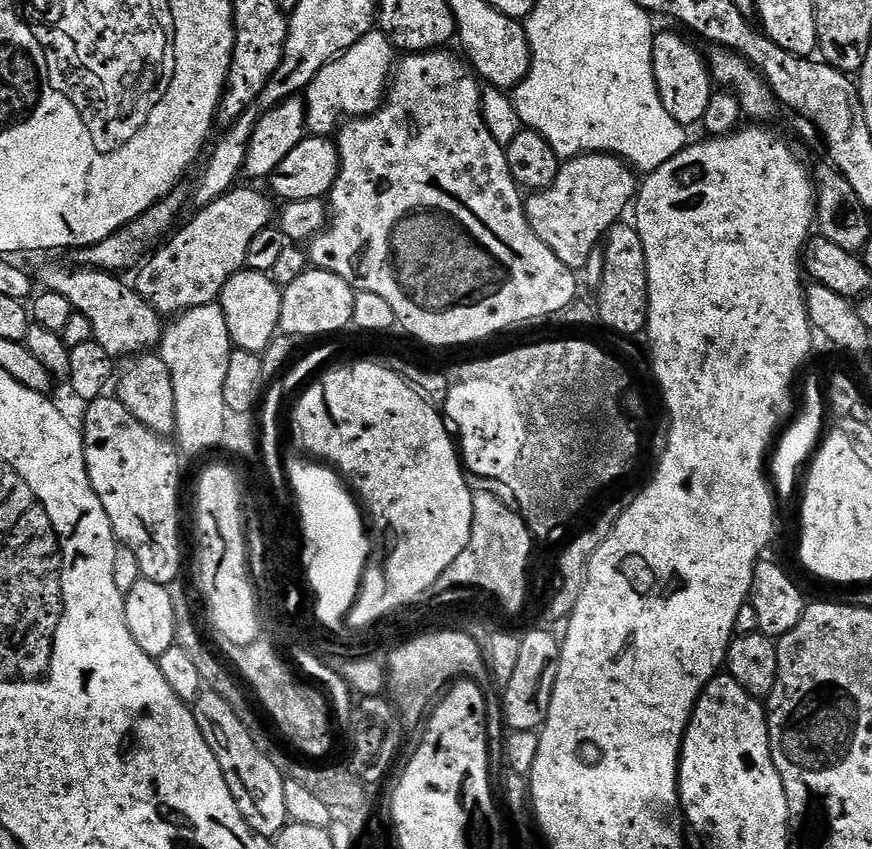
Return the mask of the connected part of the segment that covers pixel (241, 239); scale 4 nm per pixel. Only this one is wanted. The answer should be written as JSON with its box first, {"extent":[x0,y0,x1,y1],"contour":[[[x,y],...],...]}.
{"extent":[134,186,274,314],"contour":[[[237,186],[210,206],[199,209],[180,233],[177,231],[147,257],[134,287],[157,312],[181,314],[189,308],[217,303],[226,282],[249,263],[255,239],[273,223],[274,212],[272,216],[273,197],[267,191],[244,187]]]}

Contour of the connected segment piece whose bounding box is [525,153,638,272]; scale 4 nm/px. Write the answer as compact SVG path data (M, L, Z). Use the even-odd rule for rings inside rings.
M584 153L567 159L555 182L525 201L530 221L550 231L546 231L545 240L572 271L581 271L609 229L621 221L621 215L635 201L638 178L636 180L634 175L635 171L622 158L611 153Z

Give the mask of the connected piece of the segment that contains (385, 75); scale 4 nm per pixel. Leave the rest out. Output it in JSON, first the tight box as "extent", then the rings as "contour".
{"extent":[306,30,394,137],"contour":[[[373,30],[367,32],[354,47],[347,48],[340,56],[332,59],[321,72],[311,77],[306,89],[307,131],[314,136],[331,137],[341,122],[349,118],[371,117],[385,103],[386,93],[390,88],[390,77],[394,72],[392,52],[394,53],[394,45],[391,39],[383,31]]]}

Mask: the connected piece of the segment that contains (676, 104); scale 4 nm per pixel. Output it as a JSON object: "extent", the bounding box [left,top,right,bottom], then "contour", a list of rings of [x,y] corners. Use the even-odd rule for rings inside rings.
{"extent":[654,31,714,125],"contour":[[[663,31],[656,37],[654,56],[656,81],[669,111],[682,125],[699,125],[714,95],[713,71],[706,56],[703,56],[686,37],[679,36],[676,32]]]}

